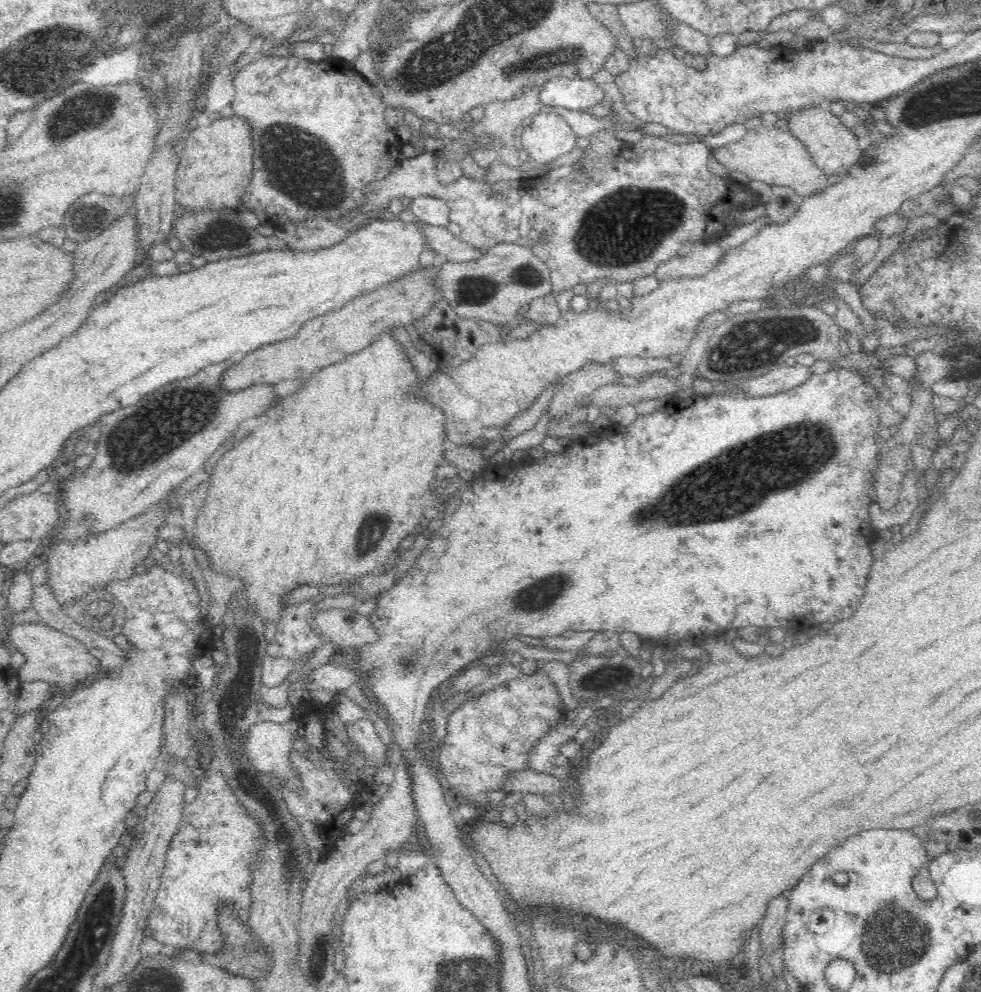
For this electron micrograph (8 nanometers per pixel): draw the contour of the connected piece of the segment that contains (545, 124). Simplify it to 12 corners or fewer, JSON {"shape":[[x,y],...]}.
{"shape":[[538,112],[519,136],[522,158],[546,168],[576,155],[572,127],[553,112]]}

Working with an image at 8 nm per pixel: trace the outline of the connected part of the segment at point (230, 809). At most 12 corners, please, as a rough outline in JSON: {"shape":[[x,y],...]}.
{"shape":[[221,771],[184,804],[147,928],[214,956],[249,926],[257,816]]}

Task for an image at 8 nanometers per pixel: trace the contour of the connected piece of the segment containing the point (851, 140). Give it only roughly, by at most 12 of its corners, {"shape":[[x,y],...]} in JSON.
{"shape":[[825,105],[792,112],[788,130],[828,176],[862,154],[856,135]]}

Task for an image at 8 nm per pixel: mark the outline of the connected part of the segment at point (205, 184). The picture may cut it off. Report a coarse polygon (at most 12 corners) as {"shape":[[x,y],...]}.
{"shape":[[240,116],[196,128],[176,204],[235,208],[252,178]]}

